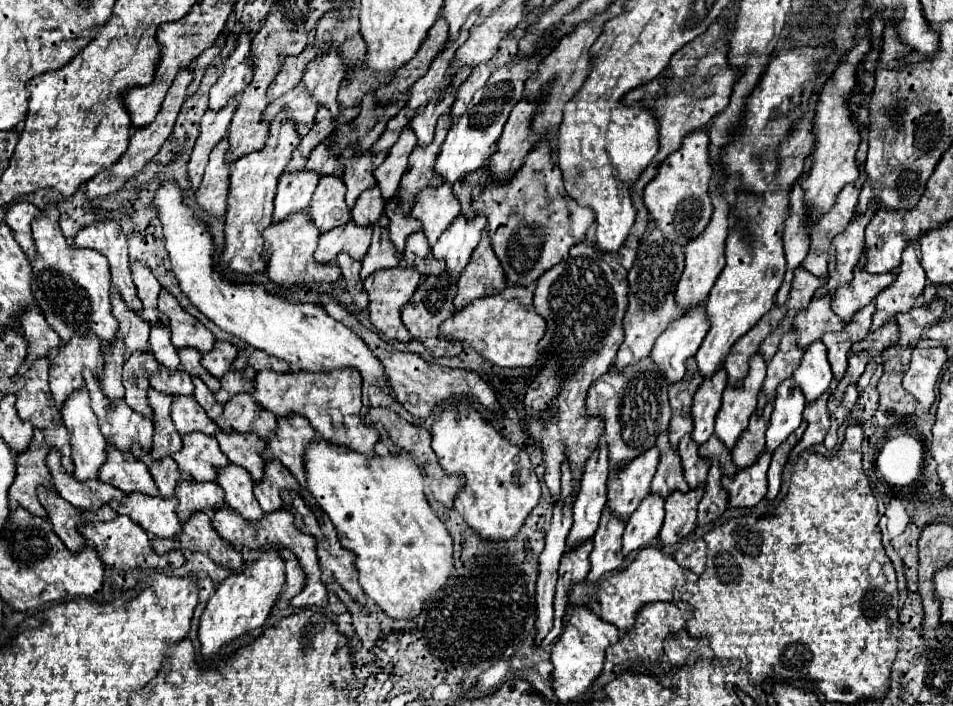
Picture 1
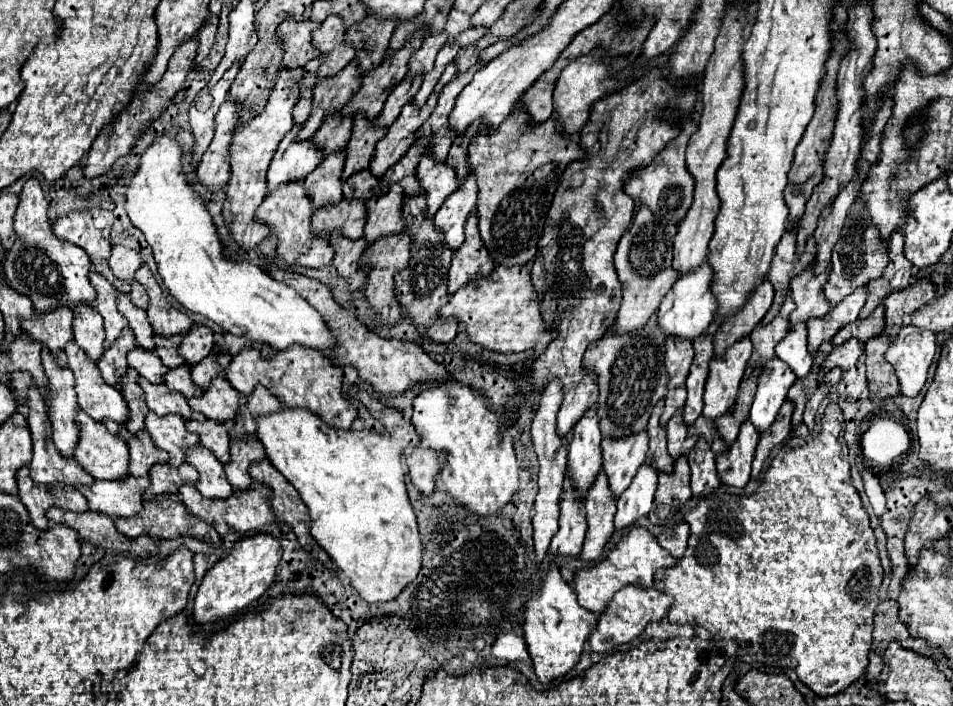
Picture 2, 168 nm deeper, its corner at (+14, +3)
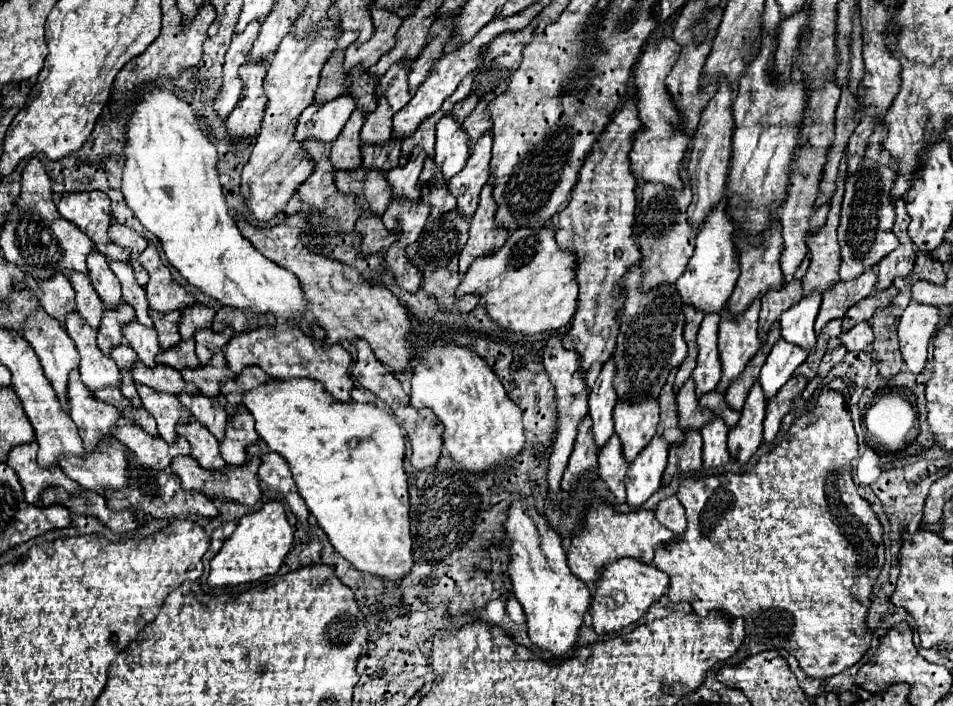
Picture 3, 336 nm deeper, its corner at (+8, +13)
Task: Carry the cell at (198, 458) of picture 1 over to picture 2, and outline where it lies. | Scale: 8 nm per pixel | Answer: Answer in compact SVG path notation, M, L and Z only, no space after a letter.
M148 411L144 425L146 425L148 433L152 435L154 443L170 455L168 463L174 467L184 463L186 447L198 445L198 435L186 431L184 419L176 413L168 413L168 415L160 417L154 411Z

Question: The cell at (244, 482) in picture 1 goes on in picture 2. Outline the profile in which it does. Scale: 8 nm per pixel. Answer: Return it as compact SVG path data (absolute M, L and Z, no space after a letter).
M202 445L198 447L188 447L184 453L186 461L196 467L200 479L196 483L196 489L208 497L228 497L232 493L230 483L226 481L226 475L222 471L222 463L214 457L214 453Z

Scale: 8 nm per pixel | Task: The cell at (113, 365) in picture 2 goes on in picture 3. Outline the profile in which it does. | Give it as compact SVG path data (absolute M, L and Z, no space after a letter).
M122 303L118 309L104 311L104 317L102 317L102 323L98 329L98 347L104 355L110 355L112 349L124 341L122 327L134 319L136 317L128 303Z

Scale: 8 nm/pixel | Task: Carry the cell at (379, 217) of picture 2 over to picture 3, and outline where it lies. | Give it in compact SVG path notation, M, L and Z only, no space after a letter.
M414 149L412 155L408 157L408 163L404 167L394 167L392 171L388 171L386 179L390 183L392 195L396 197L404 197L408 201L418 201L420 199L420 187L418 187L418 175L422 171L426 153L422 149Z

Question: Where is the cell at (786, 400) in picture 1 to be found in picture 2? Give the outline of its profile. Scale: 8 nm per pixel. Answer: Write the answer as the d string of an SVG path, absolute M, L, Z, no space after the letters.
M772 357L764 363L750 409L750 421L758 431L766 431L766 427L774 423L778 409L786 401L786 393L794 381L794 371L782 359Z

